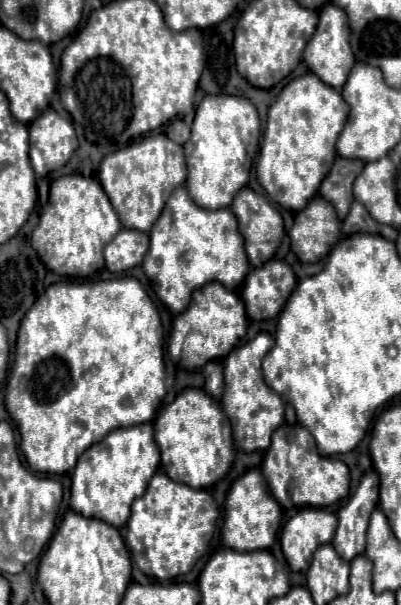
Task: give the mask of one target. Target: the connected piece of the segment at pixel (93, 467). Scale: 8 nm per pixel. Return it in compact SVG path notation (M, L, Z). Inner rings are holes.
M151 423L113 429L103 441L87 449L77 461L77 467L73 471L69 505L83 517L93 517L113 527L123 527L129 519L133 499L145 493L145 487L157 469L159 447L155 445Z

